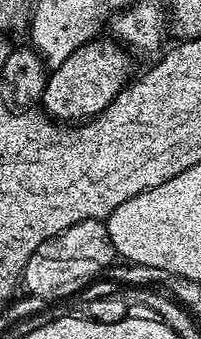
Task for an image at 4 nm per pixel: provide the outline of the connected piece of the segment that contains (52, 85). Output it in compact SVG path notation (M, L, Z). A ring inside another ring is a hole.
M92 39L77 47L77 51L73 51L67 56L65 63L61 63L61 67L48 72L47 86L41 98L42 108L48 117L60 123L90 121L103 111L123 88L128 80L128 54L114 40L99 40Z

